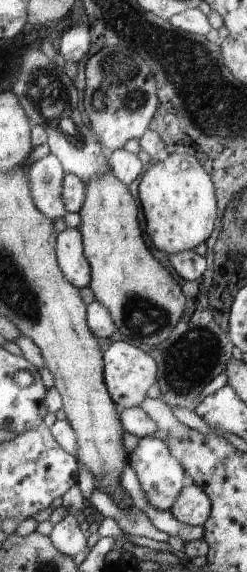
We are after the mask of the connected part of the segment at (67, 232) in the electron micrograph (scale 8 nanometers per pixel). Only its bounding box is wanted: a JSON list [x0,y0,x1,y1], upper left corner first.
[57,227,92,288]

